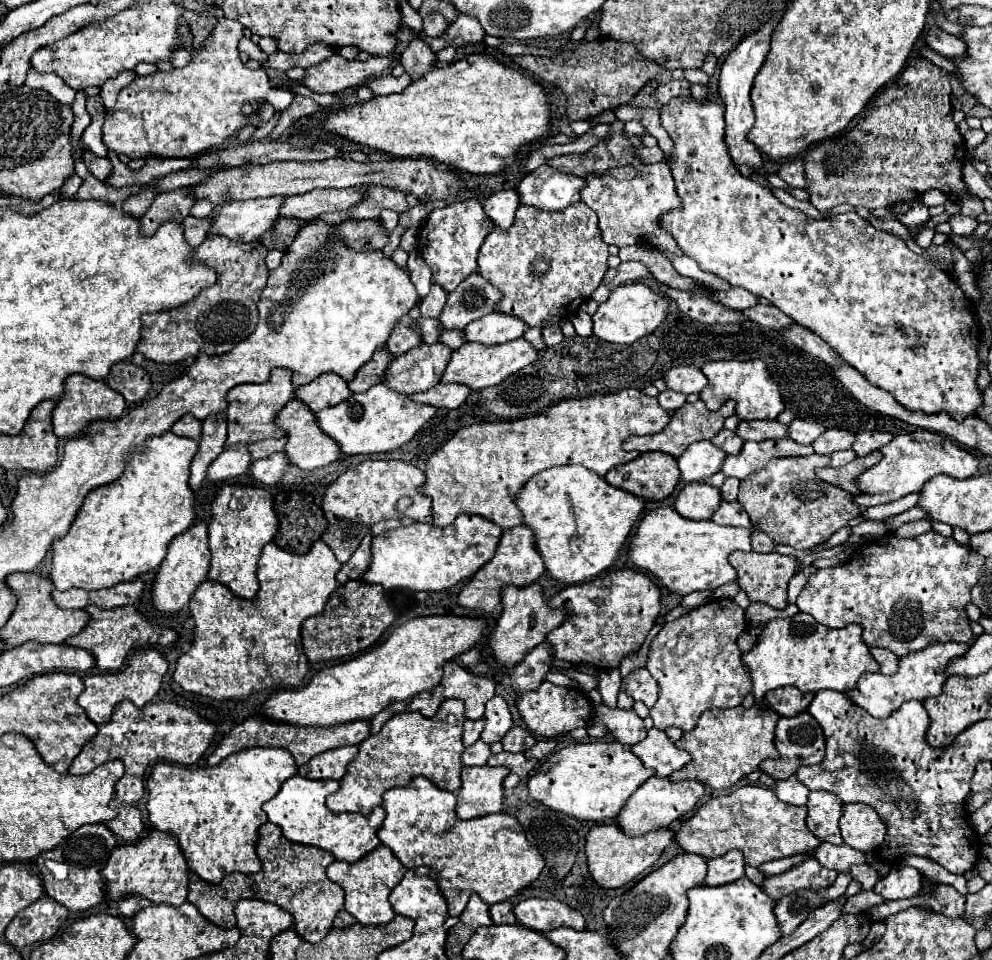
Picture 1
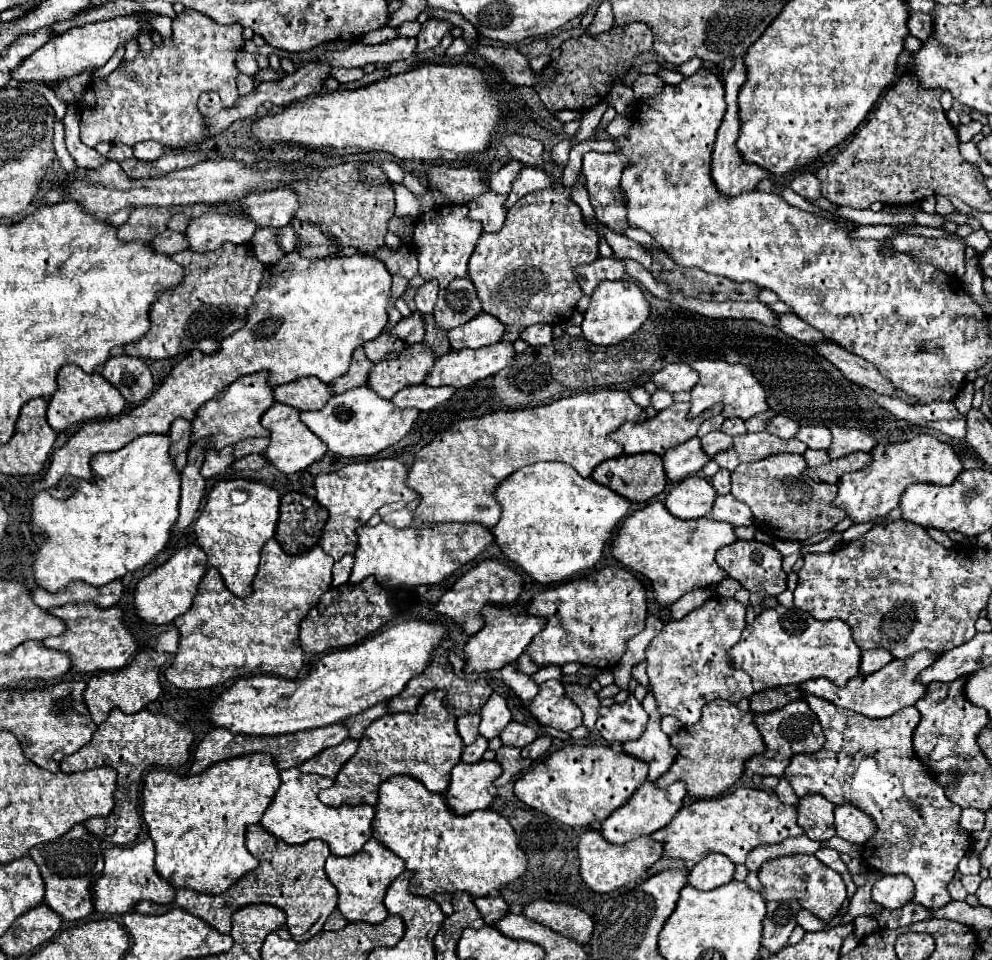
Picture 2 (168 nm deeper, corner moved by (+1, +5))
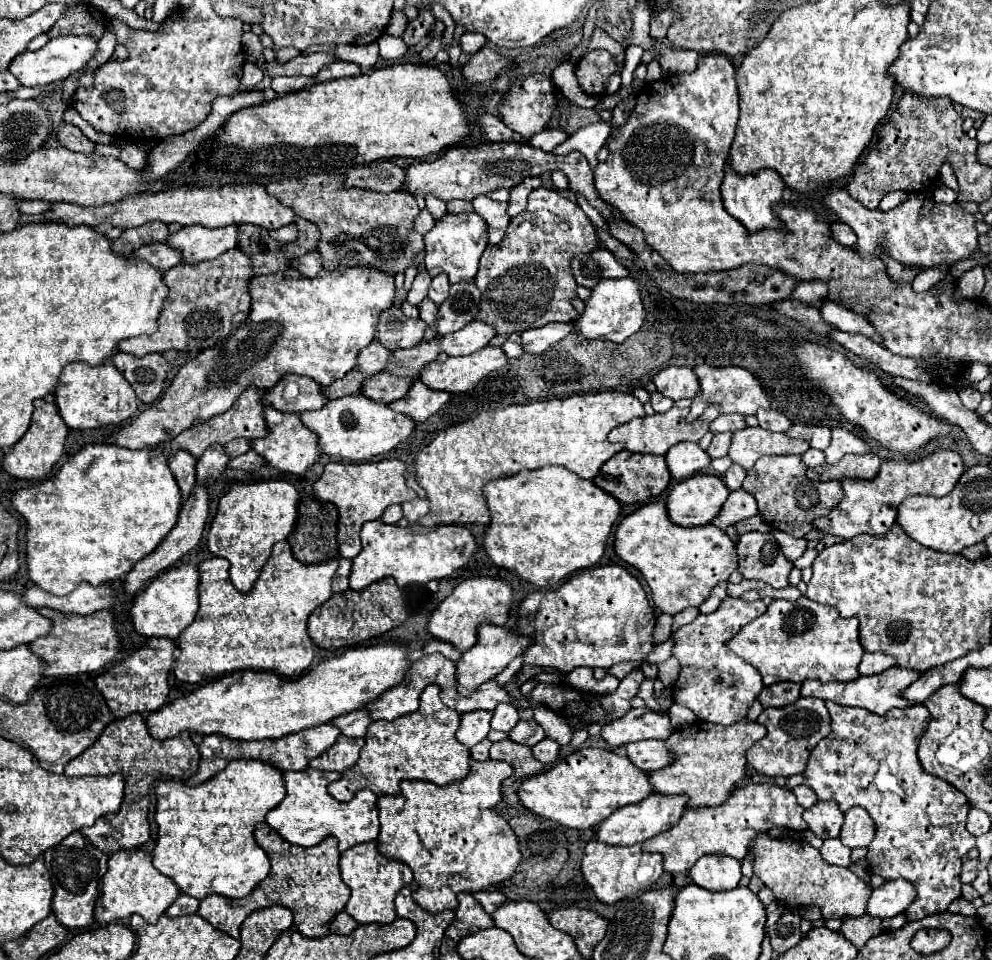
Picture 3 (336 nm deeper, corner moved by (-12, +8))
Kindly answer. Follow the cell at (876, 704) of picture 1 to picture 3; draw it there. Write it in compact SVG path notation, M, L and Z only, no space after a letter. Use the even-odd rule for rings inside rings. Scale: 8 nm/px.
M893 666L885 670L883 674L875 676L861 676L855 682L825 682L821 684L819 680L807 680L801 686L801 696L817 696L823 700L833 700L841 706L857 706L865 708L873 714L887 714L891 708L909 708L915 702L907 702L907 698L901 696L903 688L909 688L921 674L915 674L915 670L903 670L901 666Z

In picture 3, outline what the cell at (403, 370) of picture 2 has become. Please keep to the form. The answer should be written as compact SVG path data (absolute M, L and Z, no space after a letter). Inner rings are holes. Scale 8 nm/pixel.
M385 370L379 374L373 374L369 380L363 382L361 392L371 398L371 400L379 400L379 402L393 402L399 400L407 394L407 390L411 388L413 380L411 378L403 378L397 374L387 374Z

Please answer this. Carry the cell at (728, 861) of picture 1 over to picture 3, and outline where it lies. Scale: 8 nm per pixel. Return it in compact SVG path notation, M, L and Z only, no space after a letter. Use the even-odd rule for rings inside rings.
M703 856L691 868L693 882L713 892L735 888L741 876L741 862L731 856Z

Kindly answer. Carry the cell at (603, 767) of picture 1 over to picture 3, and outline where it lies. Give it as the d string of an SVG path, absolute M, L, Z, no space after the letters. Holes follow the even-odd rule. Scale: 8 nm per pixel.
M583 748L571 752L549 770L527 778L519 788L519 798L523 806L543 818L567 828L585 830L601 824L615 810L647 798L651 792L649 774L639 770L627 756L601 748Z

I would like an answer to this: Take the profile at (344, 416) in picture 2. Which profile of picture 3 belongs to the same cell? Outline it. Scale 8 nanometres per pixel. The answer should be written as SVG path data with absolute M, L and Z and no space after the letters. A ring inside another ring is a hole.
M351 394L339 400L329 400L321 410L303 412L301 420L307 428L317 432L323 454L339 456L355 462L371 460L373 456L393 450L399 442L407 440L415 428L413 418L407 418L405 414L391 410L389 404L375 402L363 394L355 394L355 396Z

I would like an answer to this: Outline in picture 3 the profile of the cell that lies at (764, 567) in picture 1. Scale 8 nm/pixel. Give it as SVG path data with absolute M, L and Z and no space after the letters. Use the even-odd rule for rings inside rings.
M747 532L739 536L737 556L743 578L757 578L773 588L789 586L789 572L793 570L793 564L785 558L773 534Z

